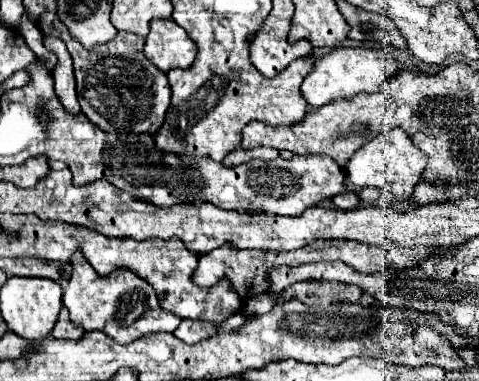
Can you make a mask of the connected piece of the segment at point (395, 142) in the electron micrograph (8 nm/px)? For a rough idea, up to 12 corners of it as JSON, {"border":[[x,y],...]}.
{"border":[[402,128],[364,144],[346,176],[397,212],[422,180],[426,154]]}

